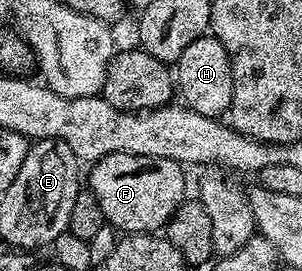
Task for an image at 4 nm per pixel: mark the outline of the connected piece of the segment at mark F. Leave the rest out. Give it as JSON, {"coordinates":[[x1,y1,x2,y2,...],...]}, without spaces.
{"coordinates":[[114,153,96,160,90,171,90,190,98,197,105,220,124,233,156,233,167,228,172,215,186,199,185,168,169,159]]}

